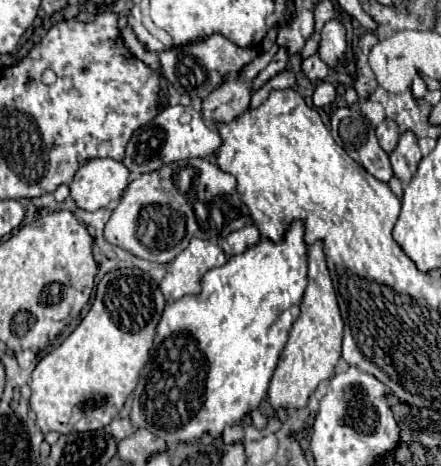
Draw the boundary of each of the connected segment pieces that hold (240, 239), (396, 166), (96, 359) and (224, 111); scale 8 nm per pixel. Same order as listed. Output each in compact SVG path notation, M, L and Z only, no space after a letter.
M246 225L238 231L232 231L224 241L222 241L222 249L226 255L238 255L244 253L248 247L256 245L260 241L260 233L254 225Z
M406 131L404 135L400 135L398 147L390 153L394 175L402 181L404 187L414 177L420 159L422 159L422 153L418 149L418 139L416 139L416 135L412 135L412 131Z
M130 267L130 269L114 269L106 273L98 287L96 297L90 305L88 315L78 323L78 327L62 341L60 347L50 351L32 371L32 397L30 409L36 413L36 423L42 433L58 431L94 431L106 427L114 417L118 417L124 407L128 395L134 391L138 383L138 375L150 357L150 347L156 335L156 325L164 311L164 297L158 283L150 277L148 271Z
M242 79L224 81L208 99L204 99L202 115L204 121L232 121L250 105L254 89Z

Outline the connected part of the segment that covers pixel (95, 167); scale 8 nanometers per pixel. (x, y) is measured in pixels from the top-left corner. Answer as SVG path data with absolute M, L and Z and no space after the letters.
M88 159L80 163L70 183L70 195L80 209L98 211L114 199L120 199L128 185L128 175L130 171L120 161Z

